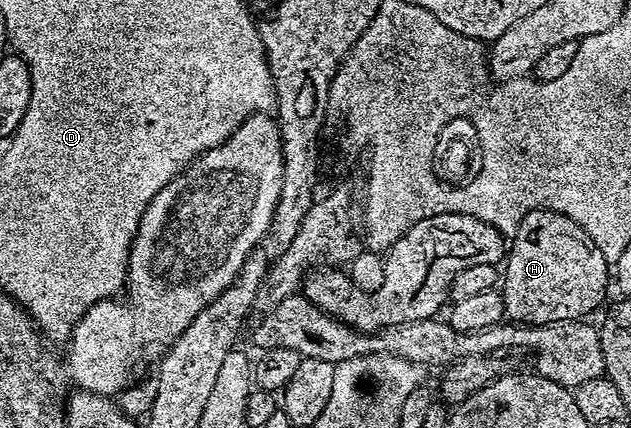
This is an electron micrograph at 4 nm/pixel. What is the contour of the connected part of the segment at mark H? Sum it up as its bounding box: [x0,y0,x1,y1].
[499,208,611,326]

